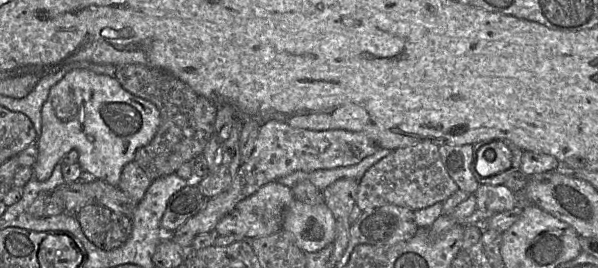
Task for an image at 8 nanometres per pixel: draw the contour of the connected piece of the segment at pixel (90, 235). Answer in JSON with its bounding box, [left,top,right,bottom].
[75,204,130,251]

